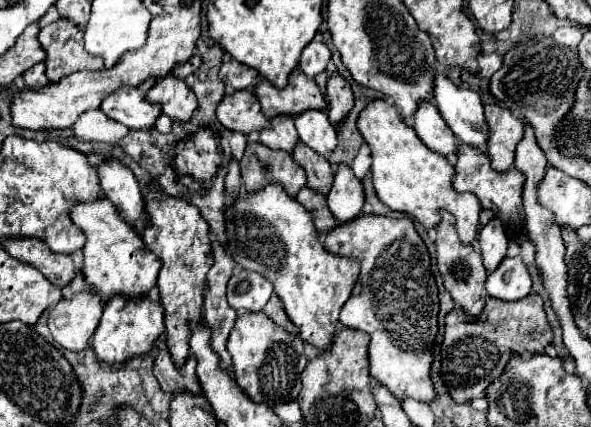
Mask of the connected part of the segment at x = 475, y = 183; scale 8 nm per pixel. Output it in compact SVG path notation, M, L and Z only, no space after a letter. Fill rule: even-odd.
M458 146L458 160L456 160L456 176L454 176L454 188L456 192L472 192L478 196L482 208L492 210L496 218L500 218L506 228L512 232L512 238L518 242L524 242L524 212L522 212L522 190L524 190L524 174L516 168L508 170L508 174L494 172L490 168L490 158L484 156L480 150L472 150L472 146Z

